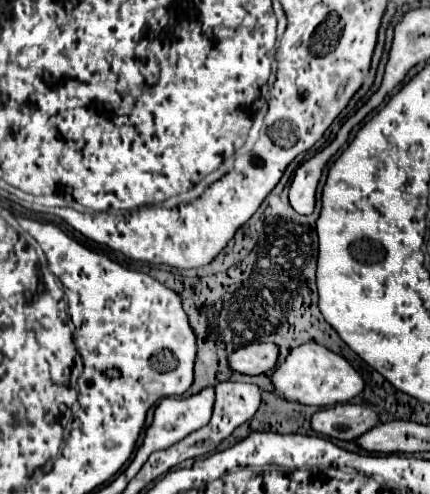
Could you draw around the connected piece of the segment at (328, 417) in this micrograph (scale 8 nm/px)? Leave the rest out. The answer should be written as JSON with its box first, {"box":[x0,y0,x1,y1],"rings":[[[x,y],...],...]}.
{"box":[311,405,379,441],"rings":[[[335,405],[329,409],[321,409],[311,417],[311,429],[319,435],[341,439],[341,441],[353,441],[371,427],[379,423],[379,417],[375,411],[363,405]]]}

